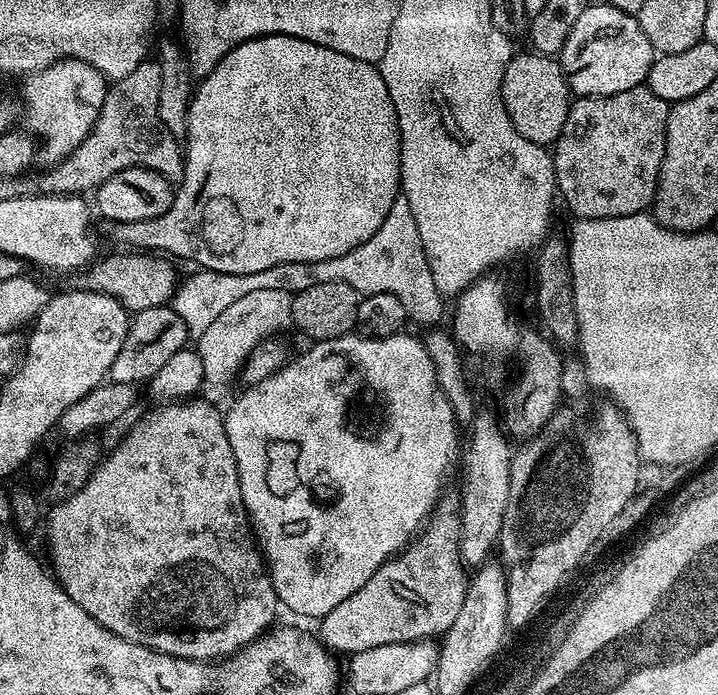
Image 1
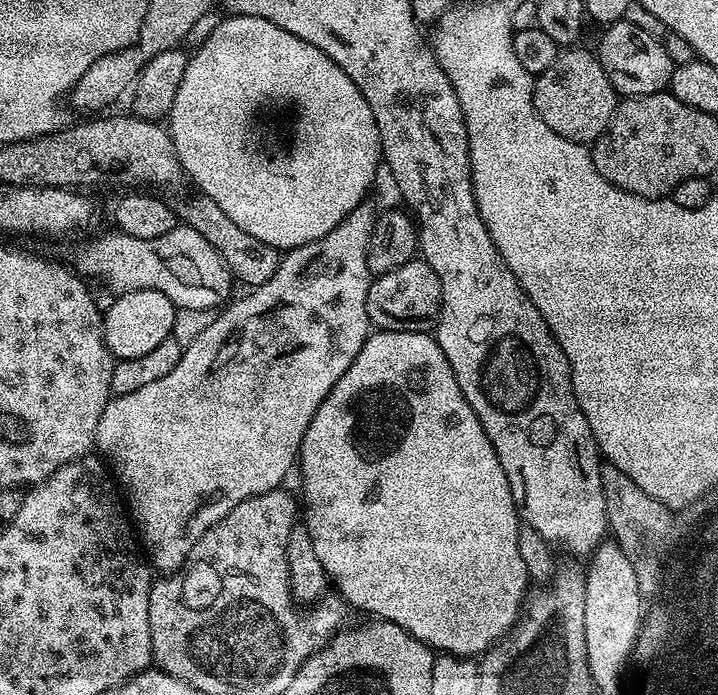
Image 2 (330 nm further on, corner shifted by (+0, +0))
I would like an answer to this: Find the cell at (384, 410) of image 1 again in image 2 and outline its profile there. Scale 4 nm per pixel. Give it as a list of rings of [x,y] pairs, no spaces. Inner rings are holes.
[[[383,330],[369,334],[362,350],[358,350],[358,358],[350,362],[350,370],[346,370],[346,374],[338,378],[334,390],[326,394],[310,426],[306,426],[298,457],[298,472],[299,468],[300,480],[304,483],[302,522],[309,528],[315,553],[325,568],[331,587],[353,609],[361,608],[364,612],[372,612],[368,614],[377,620],[389,620],[402,626],[402,630],[406,630],[437,653],[469,658],[483,657],[492,645],[508,635],[510,629],[516,625],[530,591],[526,563],[522,560],[519,549],[522,516],[516,500],[512,497],[510,482],[506,482],[506,474],[498,462],[498,454],[494,454],[494,446],[490,438],[486,438],[486,430],[482,430],[478,414],[474,414],[470,402],[466,402],[458,386],[458,378],[454,378],[454,370],[450,370],[450,362],[446,362],[446,354],[442,354],[435,335]]]

